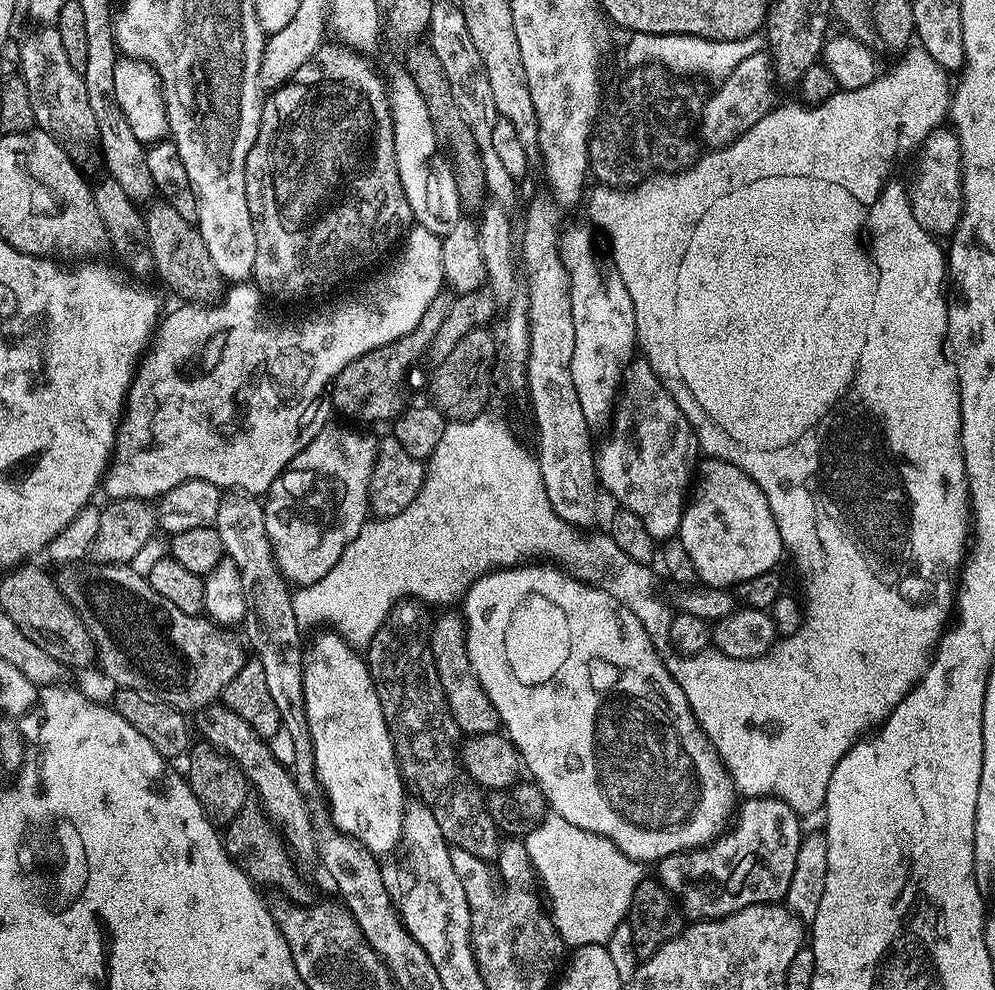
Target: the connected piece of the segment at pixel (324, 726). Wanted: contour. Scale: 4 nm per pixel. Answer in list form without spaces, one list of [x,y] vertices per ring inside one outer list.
[[[328,634],[307,655],[304,709],[312,735],[316,775],[332,806],[333,823],[363,841],[372,852],[397,851],[404,817],[406,780],[396,759],[392,734],[378,702],[367,659],[343,639]]]

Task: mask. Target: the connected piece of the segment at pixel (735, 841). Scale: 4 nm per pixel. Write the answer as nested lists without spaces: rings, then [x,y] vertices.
[[[753,796],[745,799],[739,805],[734,827],[730,831],[703,848],[694,848],[690,852],[675,852],[662,858],[655,865],[655,879],[675,898],[680,911],[692,922],[720,920],[746,906],[783,901],[793,877],[794,862],[797,861],[802,837],[800,824],[801,817],[797,816],[794,810],[790,810],[786,802],[776,800],[773,796]]]

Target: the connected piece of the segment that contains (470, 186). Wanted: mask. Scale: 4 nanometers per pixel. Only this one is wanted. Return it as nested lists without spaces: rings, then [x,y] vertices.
[[[416,42],[412,46],[404,56],[403,71],[407,72],[410,78],[414,78],[414,86],[418,86],[426,102],[430,122],[434,122],[436,143],[442,149],[454,174],[454,186],[458,190],[461,209],[479,209],[485,203],[484,196],[486,197],[488,187],[486,170],[482,166],[482,154],[478,150],[478,142],[474,142],[474,130],[466,122],[462,110],[458,110],[454,94],[450,94],[450,82],[446,79],[446,70],[442,70],[442,62],[438,62],[438,54],[434,54],[434,50],[426,42]]]

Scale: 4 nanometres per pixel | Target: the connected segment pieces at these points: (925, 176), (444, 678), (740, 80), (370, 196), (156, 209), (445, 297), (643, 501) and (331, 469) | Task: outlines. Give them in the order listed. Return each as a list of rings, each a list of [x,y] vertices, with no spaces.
[[[944,126],[937,128],[925,137],[916,154],[916,169],[912,172],[912,184],[907,185],[912,213],[914,218],[918,218],[918,226],[922,226],[937,238],[943,238],[944,235],[947,237],[956,231],[960,222],[960,211],[964,205],[960,185],[960,143],[955,131]]]
[[[444,610],[439,617],[435,617],[432,626],[432,653],[434,654],[434,666],[438,670],[438,678],[442,682],[442,690],[446,694],[446,702],[450,706],[450,714],[454,718],[457,729],[461,733],[468,734],[473,731],[472,716],[496,716],[494,706],[482,690],[482,686],[476,677],[476,671],[472,669],[472,662],[468,657],[468,629],[466,621],[459,611]]]
[[[761,50],[743,58],[738,66],[734,67],[732,73],[724,78],[719,85],[720,88],[708,101],[703,101],[698,112],[698,136],[701,141],[708,143],[709,149],[728,148],[758,118],[762,118],[773,107],[772,90],[774,91],[773,73],[769,65],[769,53]]]
[[[325,42],[320,49],[313,54],[309,60],[302,62],[292,78],[281,84],[279,88],[271,93],[272,96],[263,101],[260,109],[260,125],[258,126],[258,138],[254,138],[254,146],[250,146],[250,154],[246,154],[246,206],[250,206],[250,218],[254,222],[254,234],[256,235],[256,249],[254,250],[254,270],[252,271],[251,283],[255,284],[260,290],[261,297],[269,298],[273,296],[276,300],[308,300],[311,296],[320,296],[323,292],[328,292],[331,288],[339,286],[343,280],[348,280],[351,276],[356,276],[359,272],[367,270],[371,264],[376,264],[392,248],[392,243],[399,241],[413,227],[414,217],[410,210],[410,202],[406,202],[406,190],[402,190],[402,178],[398,178],[398,162],[394,158],[394,126],[392,125],[392,111],[388,105],[388,90],[385,81],[380,81],[375,70],[367,64],[365,57],[361,53],[353,52],[351,48],[344,47],[339,42]]]
[[[167,202],[159,203],[153,203],[153,208],[147,209],[144,217],[155,275],[160,275],[161,282],[174,295],[181,296],[181,301],[190,304],[204,306],[223,297],[226,292],[226,281],[218,266],[214,266],[213,260],[210,259],[210,250],[206,250],[206,242],[202,242],[199,227],[193,221],[182,218],[182,214],[174,210],[174,206]]]
[[[440,291],[434,298],[434,302],[430,302],[426,314],[422,314],[422,322],[418,322],[418,326],[414,326],[410,334],[402,334],[402,338],[386,346],[378,346],[378,350],[370,350],[354,358],[350,366],[346,366],[338,375],[333,376],[330,385],[331,407],[333,409],[336,407],[342,415],[349,416],[352,420],[365,420],[368,424],[374,423],[375,420],[395,421],[406,407],[403,392],[404,379],[423,354],[425,356],[429,351],[435,334],[450,311],[453,299],[451,291]]]
[[[633,359],[624,370],[622,393],[614,410],[611,432],[612,438],[605,444],[604,449],[599,449],[596,458],[599,487],[603,491],[605,488],[617,500],[619,507],[633,511],[656,542],[675,537],[679,533],[686,497],[689,495],[688,479],[691,476],[693,479],[694,469],[701,455],[700,442],[696,439],[696,432],[686,414],[682,414],[678,402],[670,395],[668,387],[653,374],[650,362],[646,359]]]
[[[326,426],[307,446],[288,464],[288,471],[279,476],[267,490],[263,501],[266,518],[266,534],[272,543],[272,553],[280,573],[292,586],[313,584],[342,558],[346,546],[358,538],[362,526],[370,516],[370,489],[372,471],[376,465],[377,441],[355,432],[352,428],[332,428]]]

